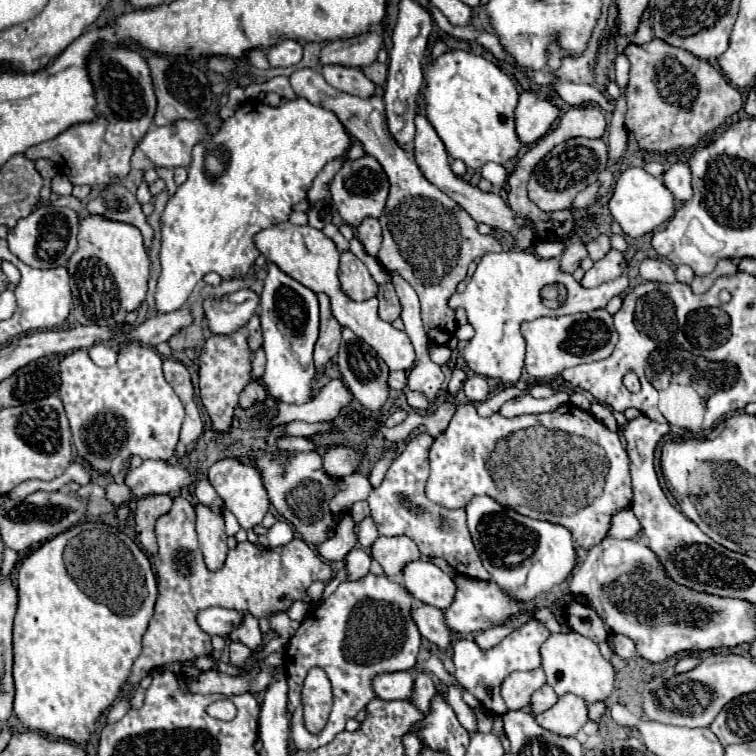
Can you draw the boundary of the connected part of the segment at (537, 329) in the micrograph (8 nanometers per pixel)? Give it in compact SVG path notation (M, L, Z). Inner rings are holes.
M594 309L588 313L560 317L540 317L522 323L522 335L526 339L526 371L530 377L536 379L552 379L564 367L602 361L610 357L618 343L614 317L606 309Z

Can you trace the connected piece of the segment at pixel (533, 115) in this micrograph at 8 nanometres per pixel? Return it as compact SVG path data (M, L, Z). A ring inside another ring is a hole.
M526 89L520 95L520 103L516 107L516 133L520 141L536 143L544 137L550 125L558 119L560 109L552 103L548 93L540 89Z

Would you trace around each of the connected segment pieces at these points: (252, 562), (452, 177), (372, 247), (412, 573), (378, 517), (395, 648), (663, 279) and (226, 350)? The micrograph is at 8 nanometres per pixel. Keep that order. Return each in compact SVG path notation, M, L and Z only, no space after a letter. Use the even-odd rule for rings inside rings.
M174 497L172 509L156 519L158 553L152 557L158 579L158 601L154 617L142 639L142 653L134 661L132 673L148 673L158 661L160 667L168 667L176 661L192 663L198 657L212 653L210 635L202 633L196 623L196 613L202 607L224 607L236 611L248 611L254 617L272 617L278 611L288 611L294 601L310 603L306 589L316 583L328 583L334 577L334 569L314 551L306 541L292 539L288 545L274 549L256 549L250 541L238 543L228 551L226 563L210 571L204 563L198 537L194 531L196 513L184 497Z
M418 115L418 117L416 117L414 161L416 161L416 165L420 167L422 175L424 175L432 185L436 185L438 189L442 189L448 197L452 197L476 223L486 223L486 225L490 225L490 227L500 227L500 229L512 233L522 249L532 249L532 247L534 247L534 235L532 235L532 227L530 227L528 219L514 215L514 213L510 211L510 207L504 203L504 199L502 199L498 193L484 193L484 191L480 191L476 185L472 185L472 183L468 183L466 179L458 177L458 175L450 169L446 147L444 147L442 139L436 135L434 127L430 125L430 121L428 121L424 115Z
M366 217L358 227L356 227L356 233L358 233L358 239L364 243L366 251L376 257L378 249L380 249L380 235L382 235L382 229L380 229L380 223L378 219L374 217Z
M410 561L404 569L404 587L410 595L426 605L446 609L456 593L456 585L450 575L430 561Z
M418 433L408 441L404 451L392 461L384 481L380 487L372 489L368 503L372 509L372 519L378 527L380 535L406 535L410 537L422 555L436 555L448 561L452 569L460 575L488 581L490 575L482 567L480 555L472 543L468 525L466 525L466 511L460 509L446 509L438 503L432 503L426 493L426 457L434 437L430 433Z
M366 575L360 581L344 581L336 589L336 593L326 599L320 607L316 607L308 619L304 619L290 639L284 665L288 673L290 685L290 703L296 707L292 715L292 741L296 749L312 751L322 747L334 739L336 733L344 731L348 719L356 717L360 709L366 707L370 699L376 697L372 691L372 675L392 673L392 671L410 671L416 665L416 655L420 649L420 633L410 617L412 597L408 591L388 581L386 575ZM370 625L376 625L376 635ZM312 667L320 667L326 671L332 683L332 711L328 721L320 733L310 733L304 725L304 709L302 709L302 687L304 677Z
M644 259L640 263L640 275L644 281L658 281L658 283L674 283L676 281L674 269L662 259Z
M236 331L232 335L212 335L200 353L200 369L198 369L198 385L200 385L200 397L202 403L210 415L214 433L230 433L232 431L232 419L236 417L236 409L240 407L240 391L252 381L258 381L262 385L262 379L256 379L252 375L252 351L246 343L244 331Z

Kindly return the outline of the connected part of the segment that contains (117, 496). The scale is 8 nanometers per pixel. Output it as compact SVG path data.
M108 483L106 485L106 499L112 503L112 505L120 505L120 503L124 503L124 501L130 501L130 491L128 491L128 487L124 487L124 485L118 485L118 483Z

